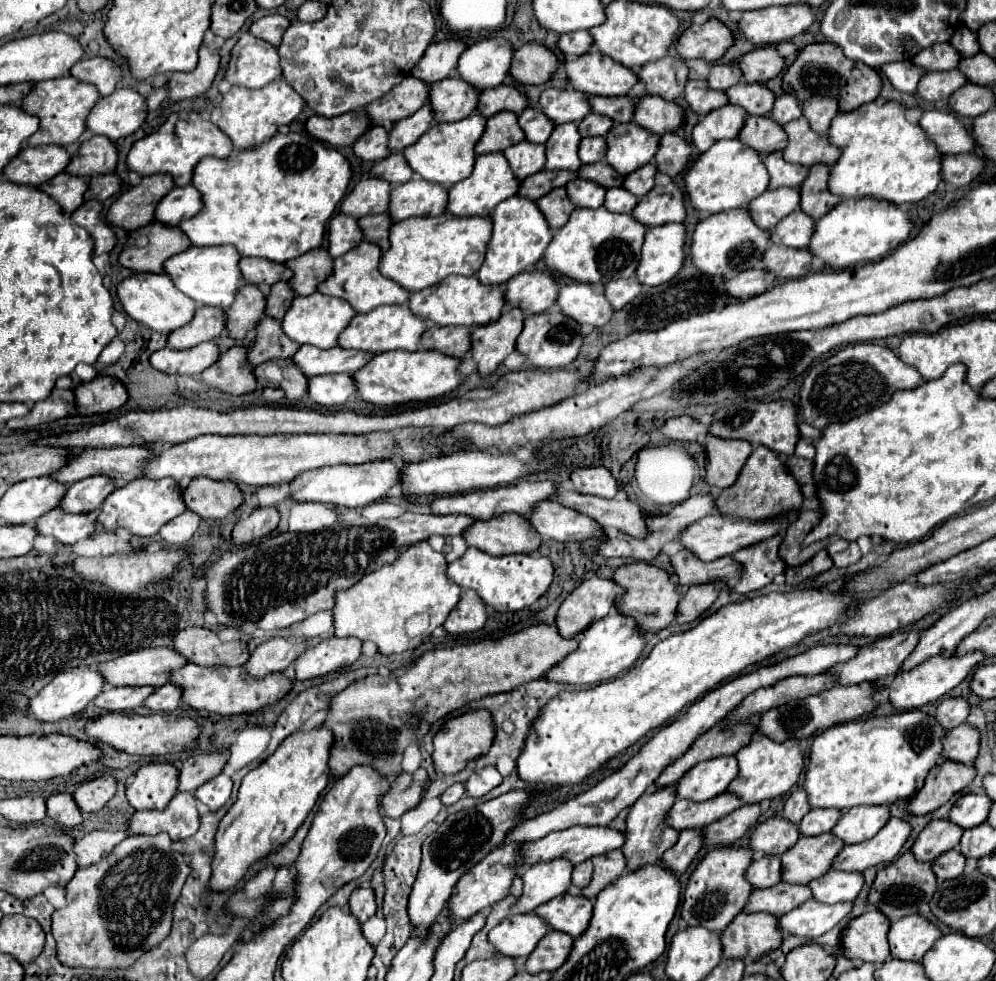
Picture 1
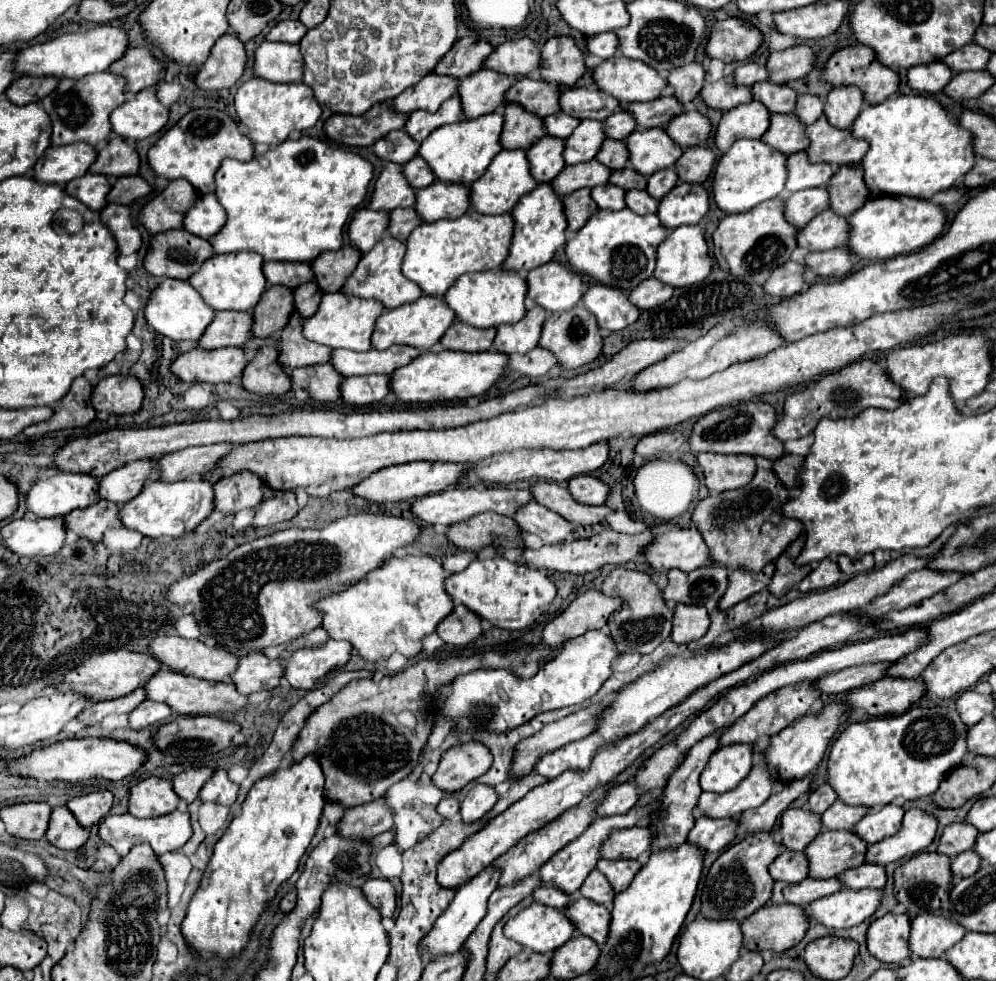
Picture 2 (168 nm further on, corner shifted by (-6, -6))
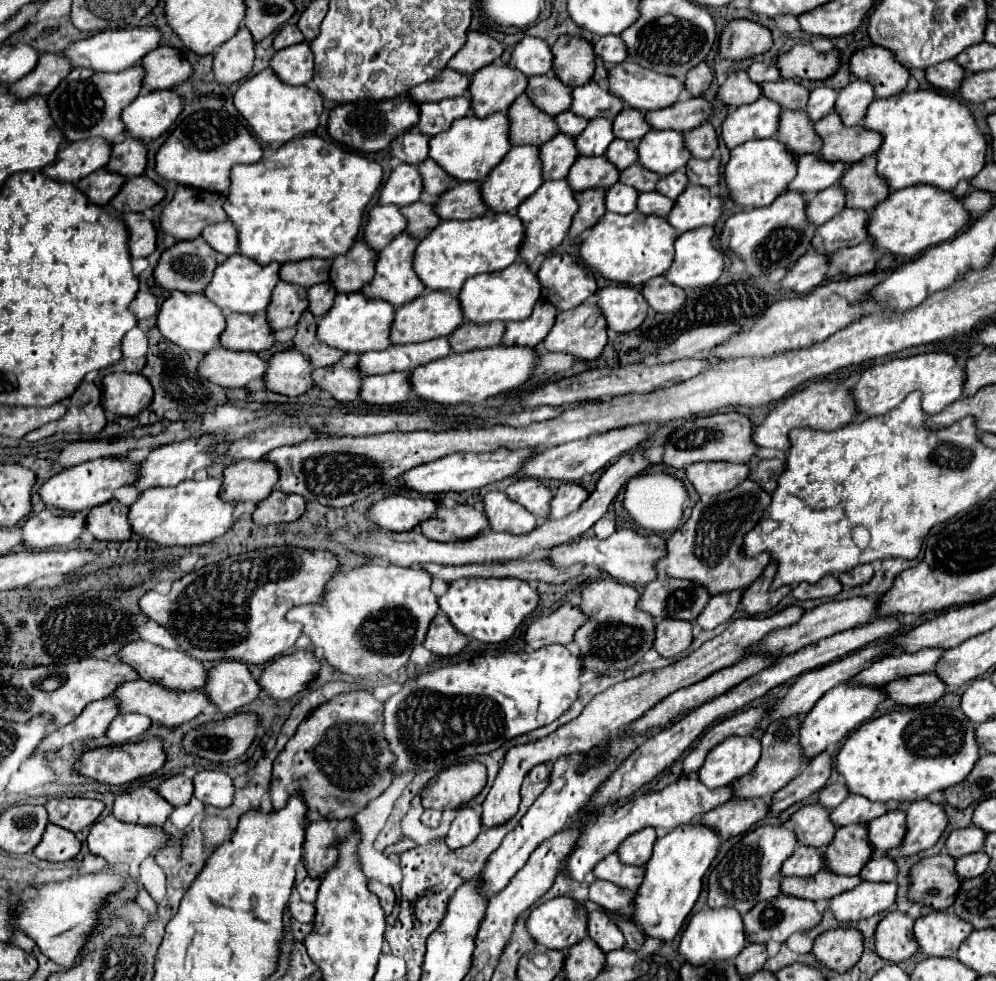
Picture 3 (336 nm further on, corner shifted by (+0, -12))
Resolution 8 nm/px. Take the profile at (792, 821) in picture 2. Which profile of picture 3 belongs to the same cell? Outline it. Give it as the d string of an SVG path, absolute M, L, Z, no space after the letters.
M808 804L802 806L790 820L796 824L796 836L800 844L826 848L834 834L836 826L832 826L832 820L828 818L828 808L822 808L820 804Z

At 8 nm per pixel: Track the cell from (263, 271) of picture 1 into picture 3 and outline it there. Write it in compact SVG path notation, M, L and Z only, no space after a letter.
M310 258L304 262L288 262L288 266L280 268L280 278L296 286L310 288L314 284L328 282L330 266L332 266L330 260L320 260L320 258Z

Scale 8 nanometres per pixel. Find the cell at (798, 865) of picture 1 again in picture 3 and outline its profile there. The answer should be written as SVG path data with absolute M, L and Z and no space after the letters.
M868 824L838 828L832 844L824 850L826 864L836 874L860 874L864 864L872 858L872 844L868 842Z

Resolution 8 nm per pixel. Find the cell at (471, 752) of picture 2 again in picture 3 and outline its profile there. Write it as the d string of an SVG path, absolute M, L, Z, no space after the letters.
M466 762L440 772L422 790L424 808L462 808L486 786L486 770L478 762Z

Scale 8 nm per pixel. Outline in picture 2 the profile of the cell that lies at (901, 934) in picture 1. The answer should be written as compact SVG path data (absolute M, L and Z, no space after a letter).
M920 914L912 920L908 948L912 958L940 958L950 946L962 940L966 930L954 920Z

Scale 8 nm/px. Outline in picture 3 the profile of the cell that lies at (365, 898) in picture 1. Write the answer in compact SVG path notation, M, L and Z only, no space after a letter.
M370 880L370 890L380 898L380 904L382 904L382 908L384 908L384 912L388 916L392 912L392 908L394 908L394 902L396 902L394 890L390 886L378 882L378 880Z

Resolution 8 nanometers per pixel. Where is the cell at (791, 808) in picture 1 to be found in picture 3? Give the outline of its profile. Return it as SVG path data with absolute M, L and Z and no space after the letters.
M842 782L828 784L820 790L820 804L826 808L836 808L844 798L848 798L848 788Z

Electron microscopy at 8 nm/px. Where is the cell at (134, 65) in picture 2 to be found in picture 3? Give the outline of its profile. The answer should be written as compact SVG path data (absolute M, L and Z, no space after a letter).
M160 46L148 52L142 60L142 66L146 68L144 92L168 90L186 82L192 76L190 62L182 56L178 48L170 46Z

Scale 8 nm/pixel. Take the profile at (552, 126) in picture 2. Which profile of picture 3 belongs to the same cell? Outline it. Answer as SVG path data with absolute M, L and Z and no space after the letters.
M570 110L558 114L558 116L556 116L556 122L558 122L558 126L560 126L560 132L572 134L572 136L580 134L580 132L588 126L588 118L580 118L578 114L572 114Z

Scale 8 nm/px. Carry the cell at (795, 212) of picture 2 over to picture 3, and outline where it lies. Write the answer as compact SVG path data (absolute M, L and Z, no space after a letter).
M832 186L828 190L822 190L820 194L814 194L808 200L808 220L814 222L816 226L828 222L830 218L834 218L836 214L840 214L840 210L846 208L846 190L842 186Z

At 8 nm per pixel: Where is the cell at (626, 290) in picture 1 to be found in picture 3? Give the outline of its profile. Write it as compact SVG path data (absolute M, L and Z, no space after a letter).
M664 276L652 278L648 284L644 284L642 294L654 312L672 312L686 302L686 290L674 286Z

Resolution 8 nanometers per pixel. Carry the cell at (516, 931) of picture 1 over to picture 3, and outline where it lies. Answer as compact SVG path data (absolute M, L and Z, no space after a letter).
M558 896L536 906L526 926L536 944L566 950L588 936L588 912L580 900Z

